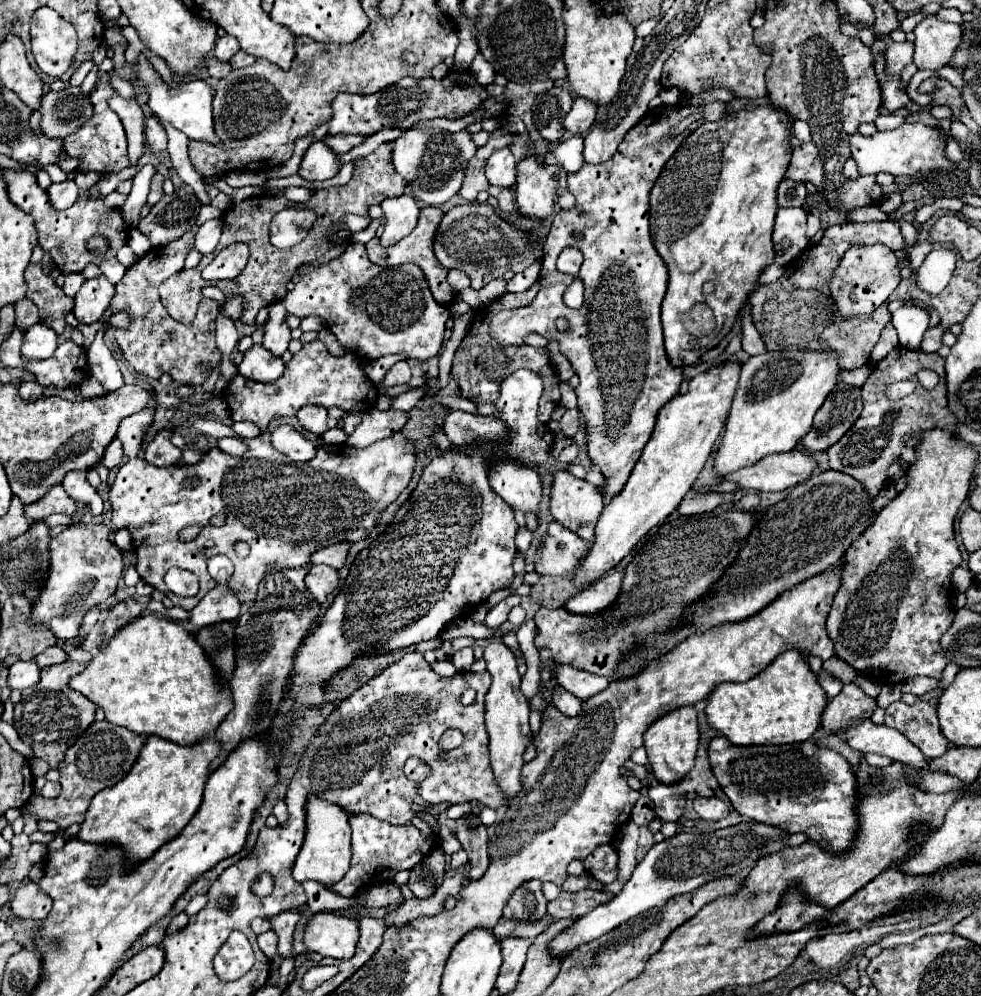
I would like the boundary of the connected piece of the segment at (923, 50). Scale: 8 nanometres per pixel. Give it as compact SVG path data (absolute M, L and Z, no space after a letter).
M935 15L925 17L915 29L913 63L919 69L937 71L951 61L951 53L959 47L961 25L943 23Z

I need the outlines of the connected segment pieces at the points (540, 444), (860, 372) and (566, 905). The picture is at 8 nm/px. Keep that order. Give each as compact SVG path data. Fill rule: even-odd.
M519 369L511 375L507 375L501 383L501 397L495 401L495 405L501 411L501 421L505 421L513 431L513 439L509 443L501 443L501 453L507 457L517 459L523 465L541 465L551 455L553 445L553 433L549 441L549 427L537 421L537 407L543 393L543 381L537 373L531 373L531 369Z
M863 365L863 367L859 367L859 369L853 369L853 371L841 371L841 379L845 381L845 383L849 383L849 385L855 385L855 387L861 387L865 381L867 381L867 377L871 375L871 365Z
M583 889L579 893L565 893L561 891L561 895L551 901L547 905L547 915L551 917L581 917L585 913L589 913L591 909L609 903L615 895L609 891L593 891L593 889Z

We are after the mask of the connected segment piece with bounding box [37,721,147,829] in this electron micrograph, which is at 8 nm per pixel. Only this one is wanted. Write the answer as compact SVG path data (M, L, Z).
M95 721L79 739L75 745L67 749L67 755L63 763L59 765L61 771L61 793L49 803L39 803L39 819L49 819L59 825L59 829L67 829L73 823L83 823L85 811L95 797L105 787L113 787L115 783L125 777L131 767L135 765L141 747L145 745L143 735L137 735L125 727L113 725L109 721Z

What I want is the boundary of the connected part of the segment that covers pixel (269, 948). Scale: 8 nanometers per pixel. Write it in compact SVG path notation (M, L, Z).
M265 931L265 933L261 933L261 935L257 937L257 941L259 941L259 949L261 949L269 959L277 955L277 935L275 935L275 931Z

